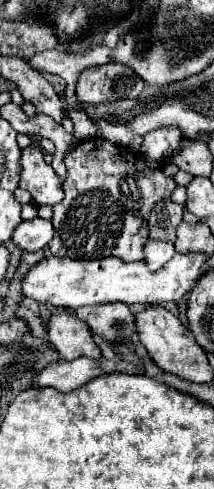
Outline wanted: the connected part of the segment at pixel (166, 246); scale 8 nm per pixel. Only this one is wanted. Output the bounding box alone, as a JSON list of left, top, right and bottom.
[145,239,175,271]

